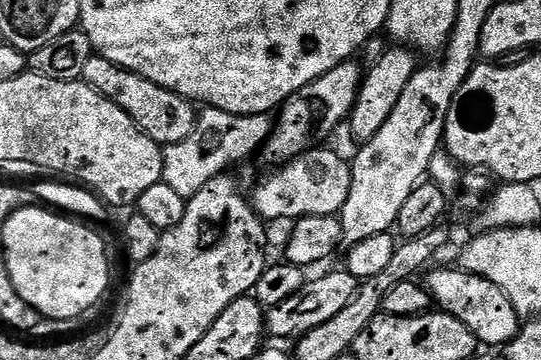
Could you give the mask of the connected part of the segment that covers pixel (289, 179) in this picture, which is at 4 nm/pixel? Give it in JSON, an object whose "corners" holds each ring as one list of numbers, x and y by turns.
{"corners":[[322,146,320,148,314,148,311,152,305,152,297,160,292,160,290,164,282,164,276,170,270,171,273,172,270,176,265,176,257,184,257,189,254,190,253,196,251,192,251,203,253,209,257,211,258,216,266,222,272,222,272,220,289,220,288,222,296,222,303,219,305,216,337,216,340,213,343,202,347,202,347,194,351,190,351,178,353,177,353,170,348,159,344,160,337,152,332,152,329,149,329,146]]}

